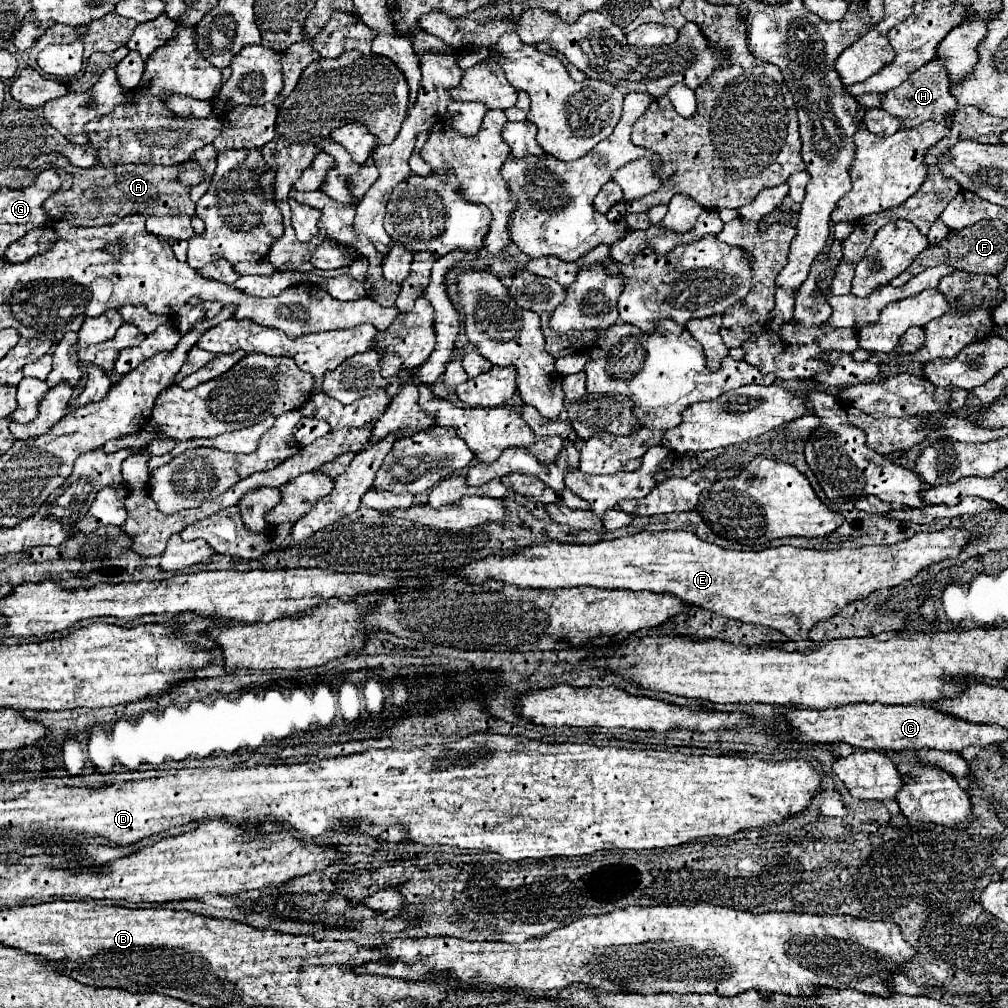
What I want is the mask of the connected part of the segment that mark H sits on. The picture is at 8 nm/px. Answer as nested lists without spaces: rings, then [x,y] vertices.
[[[939,57],[933,59],[931,63],[923,65],[915,73],[911,73],[907,77],[907,81],[903,81],[899,87],[887,91],[885,99],[883,99],[883,109],[887,113],[891,113],[893,117],[899,117],[903,121],[901,123],[903,129],[917,127],[927,119],[945,123],[945,113],[955,109],[955,99],[949,93],[949,75],[947,75],[943,59],[939,59]]]

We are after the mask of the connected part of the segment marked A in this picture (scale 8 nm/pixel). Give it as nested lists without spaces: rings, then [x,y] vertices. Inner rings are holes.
[[[63,157],[63,169],[67,173],[71,173],[73,177],[73,187],[69,191],[57,193],[53,197],[49,197],[45,201],[45,209],[47,213],[55,219],[55,221],[67,221],[71,225],[105,225],[105,223],[115,223],[127,215],[193,215],[195,213],[195,203],[189,199],[189,189],[179,185],[179,181],[175,181],[175,175],[179,171],[177,165],[173,167],[163,167],[163,165],[113,165],[113,167],[75,167],[67,161],[67,157]]]

